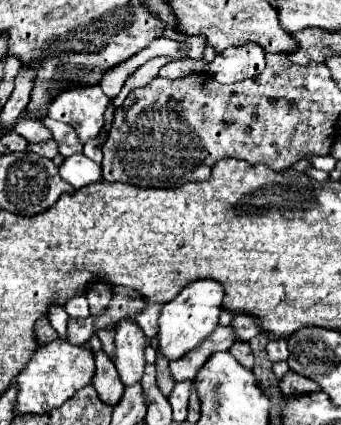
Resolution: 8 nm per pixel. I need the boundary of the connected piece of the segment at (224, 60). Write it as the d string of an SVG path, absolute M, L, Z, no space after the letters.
M246 43L236 49L228 49L216 55L208 65L208 73L220 83L238 83L256 77L264 69L264 51L256 43Z

